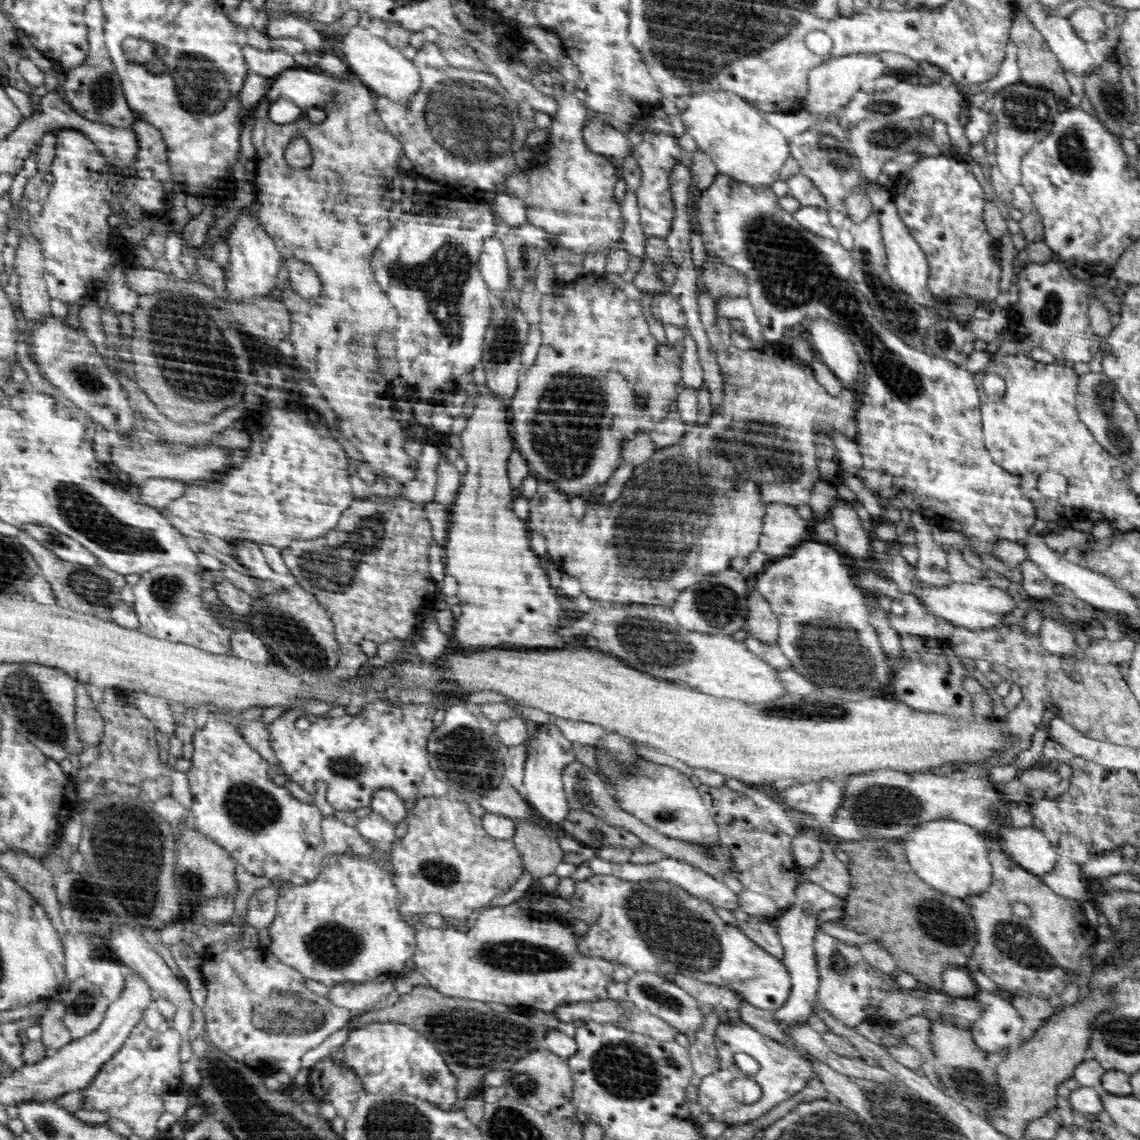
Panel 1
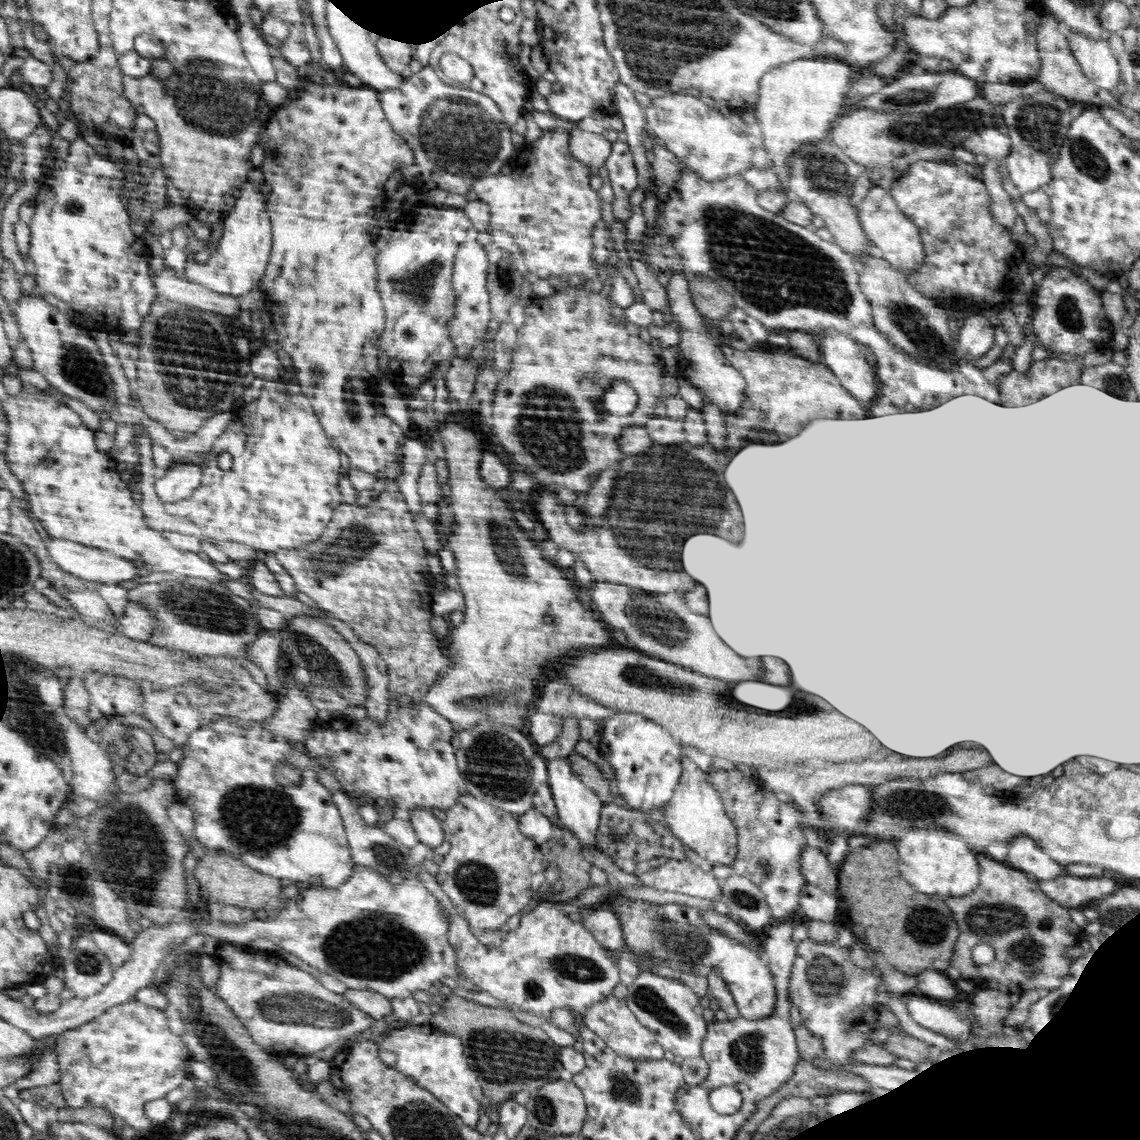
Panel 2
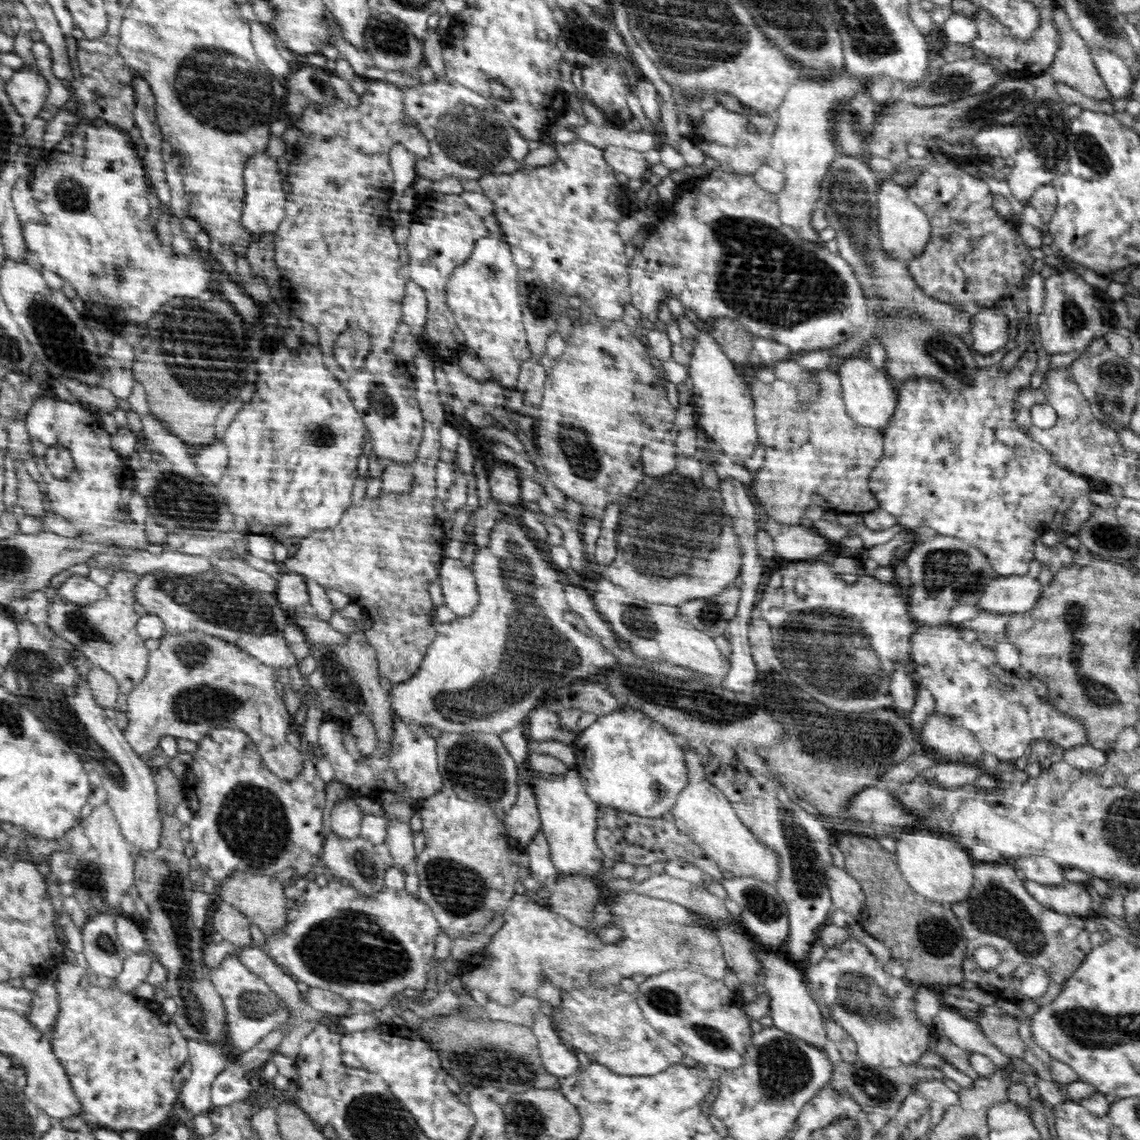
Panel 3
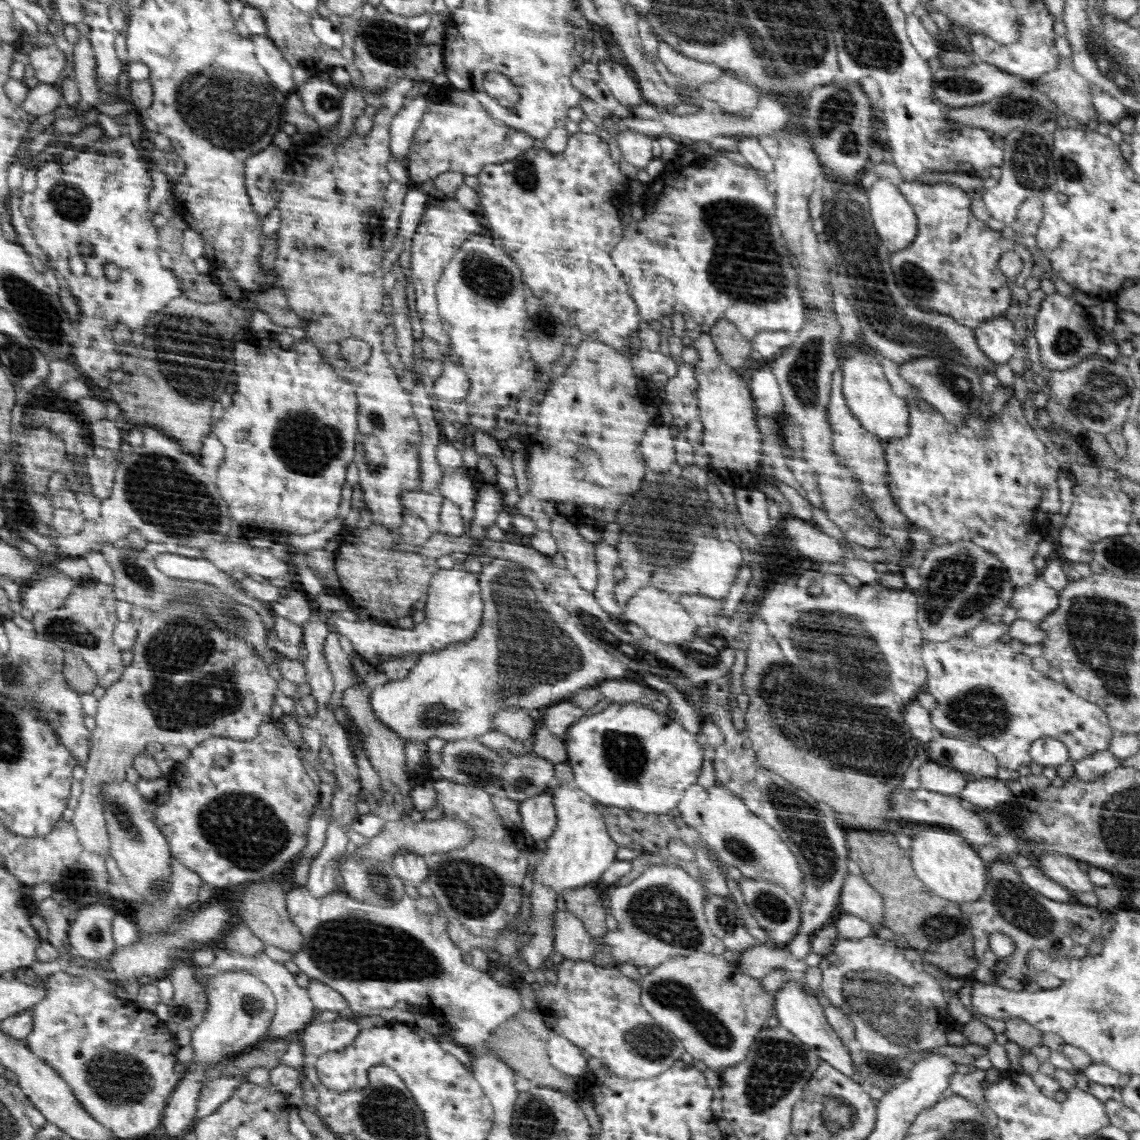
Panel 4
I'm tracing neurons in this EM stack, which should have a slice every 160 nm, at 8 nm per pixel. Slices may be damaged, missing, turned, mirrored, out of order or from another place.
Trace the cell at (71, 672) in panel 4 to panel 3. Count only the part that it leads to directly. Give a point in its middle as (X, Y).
(104, 688)

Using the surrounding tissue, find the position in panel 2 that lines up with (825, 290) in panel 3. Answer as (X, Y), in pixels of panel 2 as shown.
(811, 272)

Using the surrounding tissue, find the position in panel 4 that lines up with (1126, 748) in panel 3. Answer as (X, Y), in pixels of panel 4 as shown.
(1137, 751)

